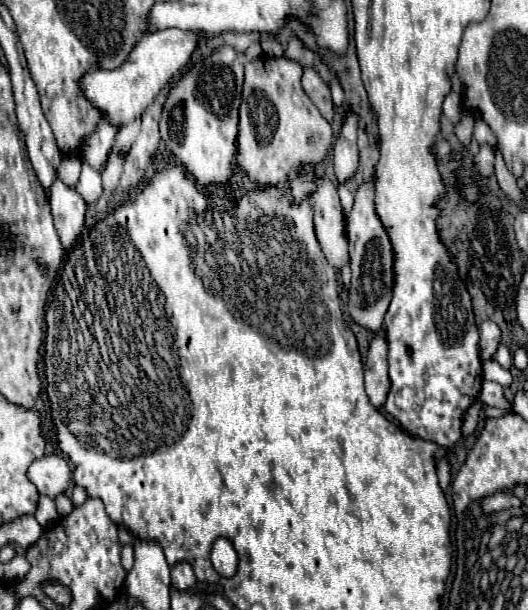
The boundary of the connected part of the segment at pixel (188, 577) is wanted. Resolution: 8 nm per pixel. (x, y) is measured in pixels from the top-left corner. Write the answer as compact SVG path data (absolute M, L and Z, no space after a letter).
M176 563L170 569L170 577L172 577L172 585L178 591L188 591L196 585L196 575L194 575L194 569L190 567L190 563Z

